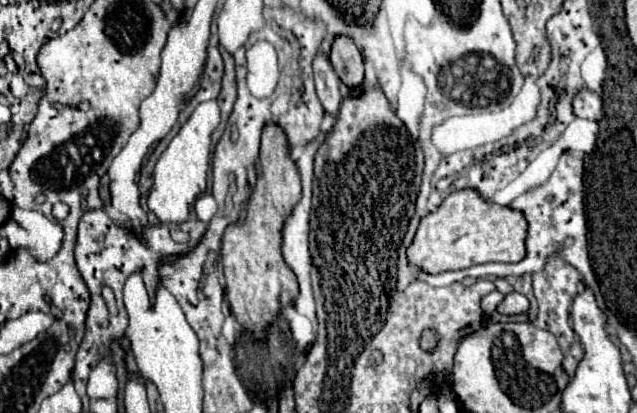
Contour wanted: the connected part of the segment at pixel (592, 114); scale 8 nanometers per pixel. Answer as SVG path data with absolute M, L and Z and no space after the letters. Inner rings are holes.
M580 91L574 99L574 113L588 121L600 121L604 117L602 97L592 91Z

